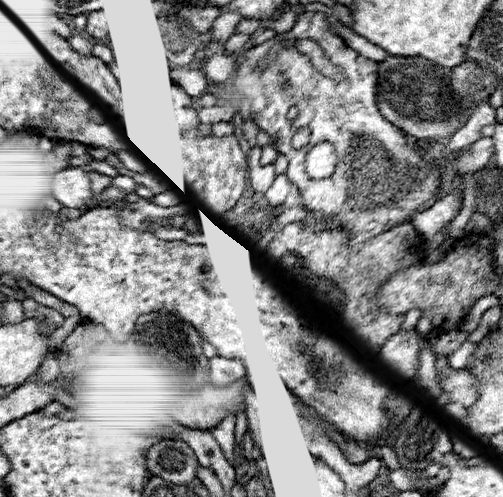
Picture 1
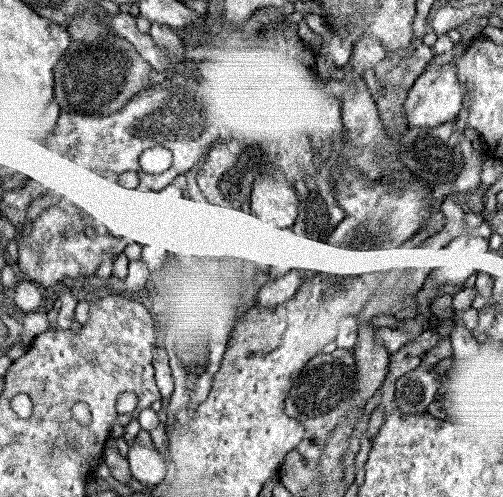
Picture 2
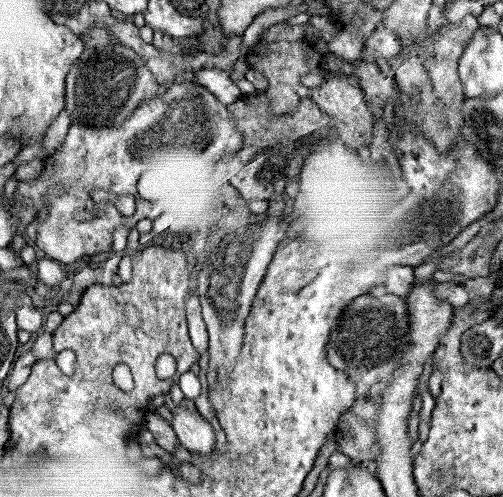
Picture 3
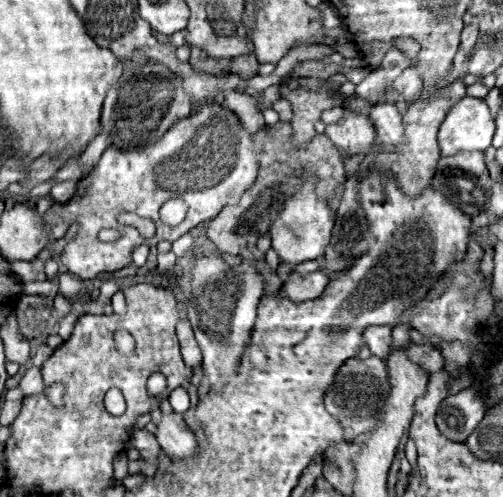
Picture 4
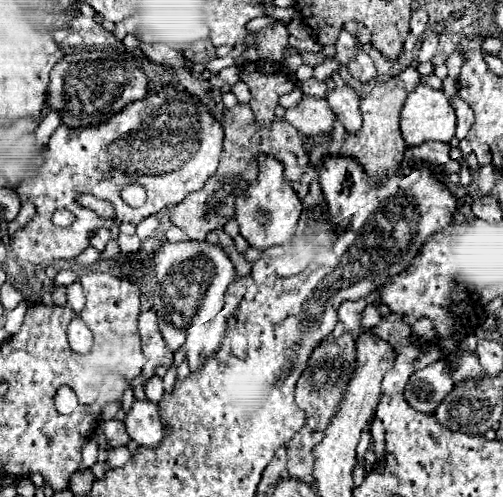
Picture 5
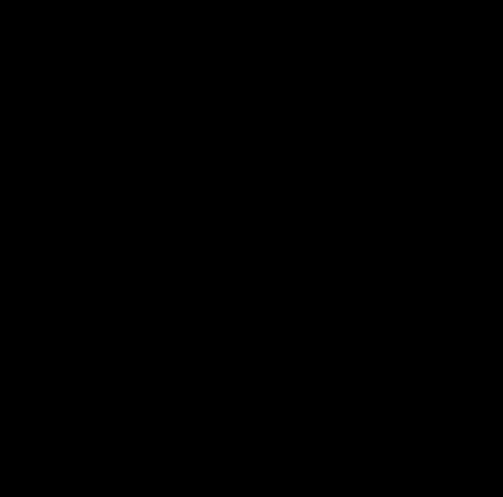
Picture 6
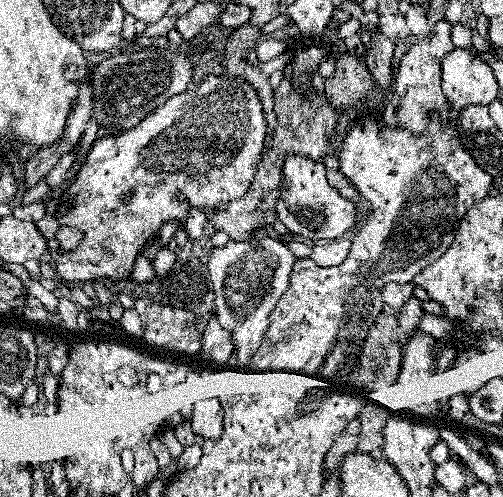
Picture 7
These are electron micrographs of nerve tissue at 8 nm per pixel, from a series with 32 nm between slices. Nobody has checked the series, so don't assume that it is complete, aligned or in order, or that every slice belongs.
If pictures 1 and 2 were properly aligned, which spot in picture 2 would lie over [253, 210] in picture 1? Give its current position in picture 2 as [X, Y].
[161, 289]

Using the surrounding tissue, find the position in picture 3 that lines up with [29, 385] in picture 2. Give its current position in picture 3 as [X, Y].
[76, 342]

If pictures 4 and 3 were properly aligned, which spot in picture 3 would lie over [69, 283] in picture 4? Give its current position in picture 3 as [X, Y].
[49, 268]

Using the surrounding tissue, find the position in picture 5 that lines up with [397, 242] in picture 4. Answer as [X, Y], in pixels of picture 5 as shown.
[380, 220]

